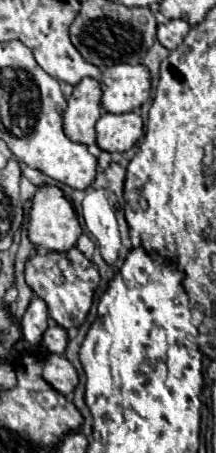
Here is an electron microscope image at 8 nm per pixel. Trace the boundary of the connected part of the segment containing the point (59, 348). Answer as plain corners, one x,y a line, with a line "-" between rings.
51,321
49,327
47,327
47,331
45,331
45,335
43,335
43,345
45,345
51,353
63,355
65,349
67,349
67,343
69,343
67,331
65,331
63,327
59,327
57,323

